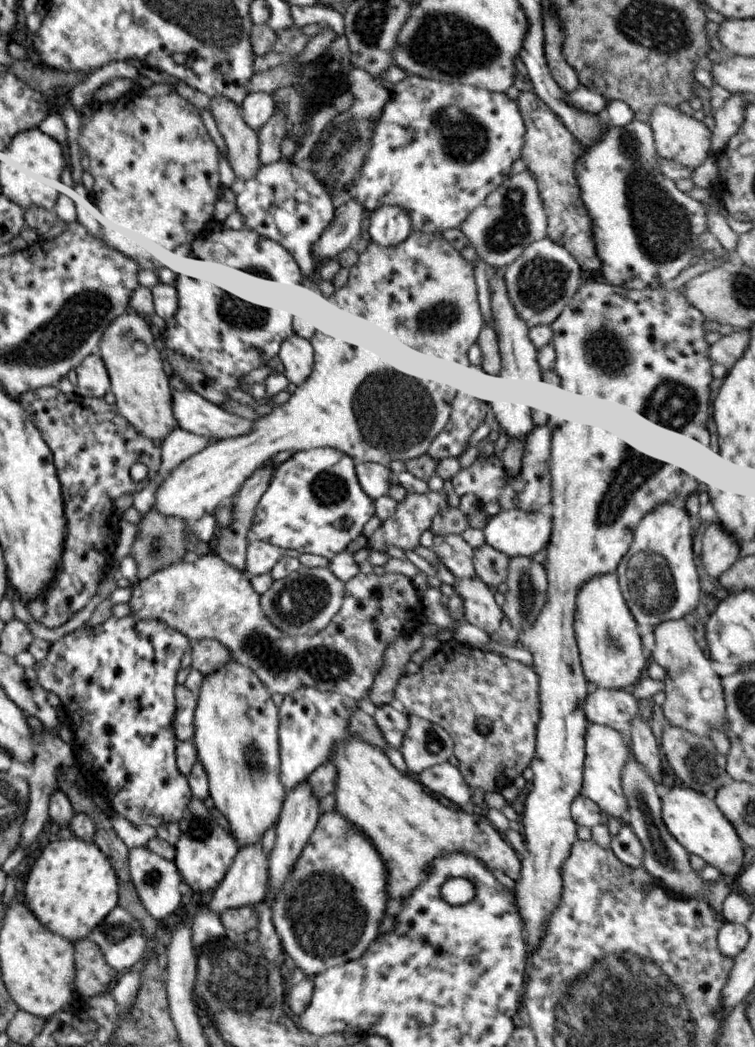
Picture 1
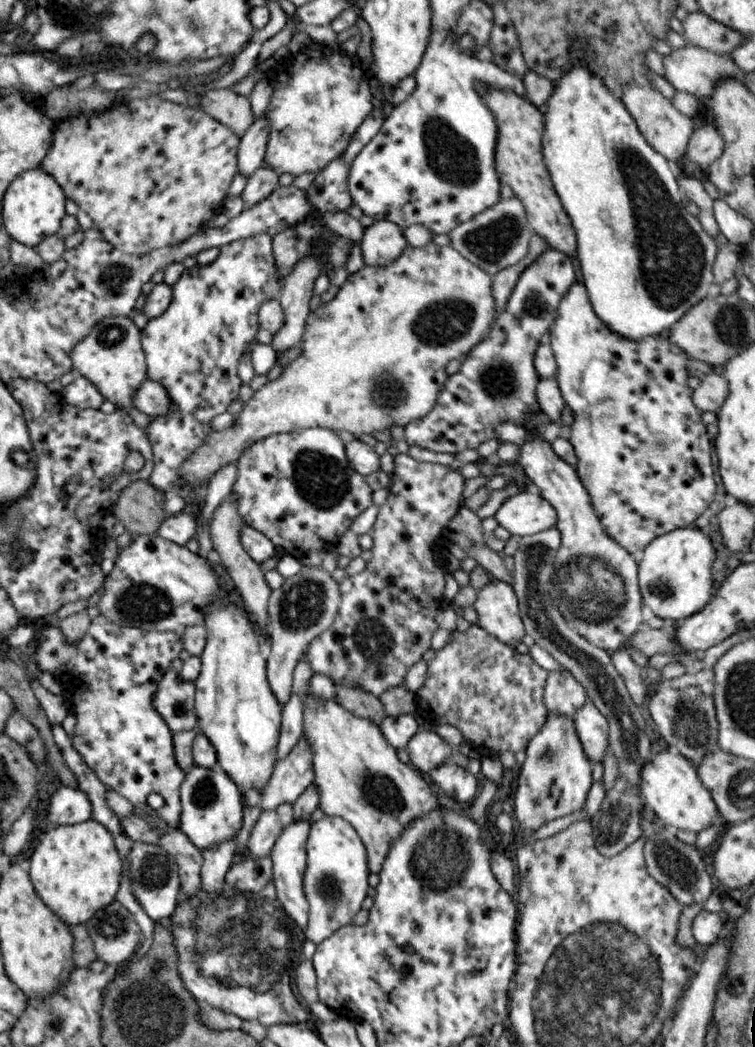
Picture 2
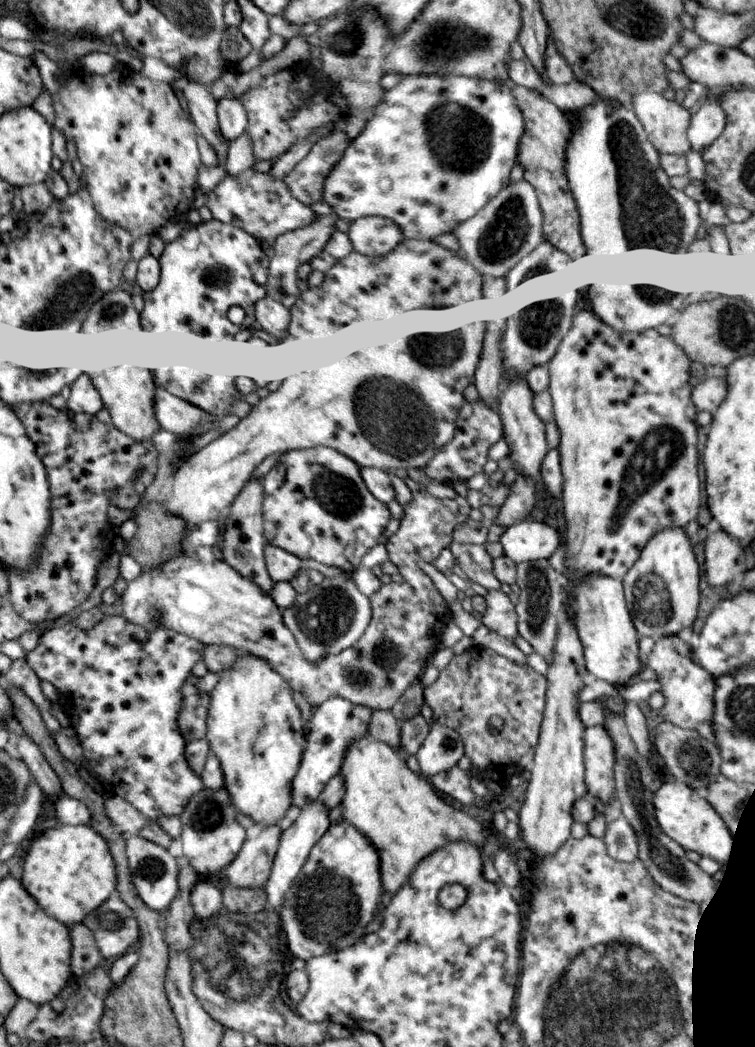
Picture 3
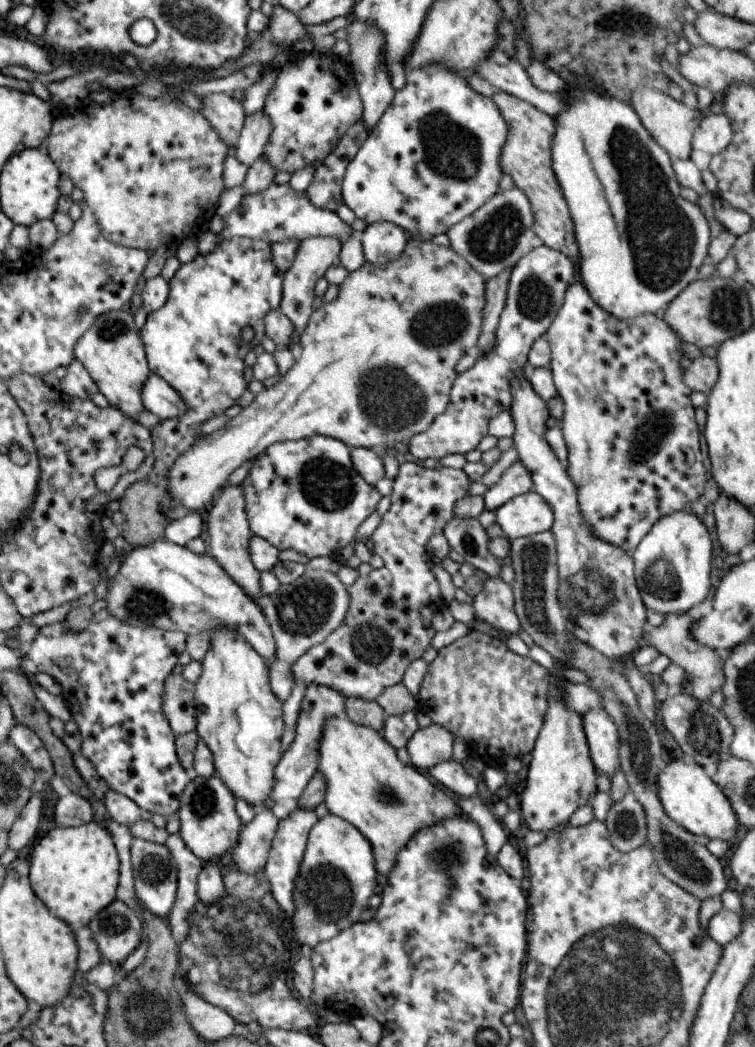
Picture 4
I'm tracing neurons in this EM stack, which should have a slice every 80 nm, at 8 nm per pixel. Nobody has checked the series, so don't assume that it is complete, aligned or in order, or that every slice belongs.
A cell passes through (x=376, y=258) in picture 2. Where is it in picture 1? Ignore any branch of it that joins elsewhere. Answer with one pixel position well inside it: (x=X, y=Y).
(x=390, y=225)

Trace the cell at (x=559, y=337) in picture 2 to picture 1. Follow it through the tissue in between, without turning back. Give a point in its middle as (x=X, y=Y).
(x=637, y=365)

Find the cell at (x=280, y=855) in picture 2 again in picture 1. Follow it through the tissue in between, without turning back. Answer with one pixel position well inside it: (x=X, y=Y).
(x=302, y=809)

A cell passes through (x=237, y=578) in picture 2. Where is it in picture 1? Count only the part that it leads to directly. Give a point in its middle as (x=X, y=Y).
(x=233, y=547)

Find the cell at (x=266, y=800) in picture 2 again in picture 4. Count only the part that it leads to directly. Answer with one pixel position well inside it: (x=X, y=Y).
(x=299, y=764)

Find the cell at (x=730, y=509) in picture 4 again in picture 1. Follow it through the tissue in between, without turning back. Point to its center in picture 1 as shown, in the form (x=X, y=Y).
(x=719, y=553)

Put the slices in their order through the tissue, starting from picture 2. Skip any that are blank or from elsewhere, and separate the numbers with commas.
2, 4, 3, 1

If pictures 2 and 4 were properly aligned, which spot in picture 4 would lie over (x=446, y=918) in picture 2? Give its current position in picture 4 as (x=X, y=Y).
(x=453, y=908)

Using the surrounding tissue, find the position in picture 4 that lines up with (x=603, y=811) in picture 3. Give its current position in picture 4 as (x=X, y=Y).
(x=609, y=797)

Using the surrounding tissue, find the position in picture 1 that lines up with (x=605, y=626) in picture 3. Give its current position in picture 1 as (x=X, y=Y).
(x=599, y=620)

